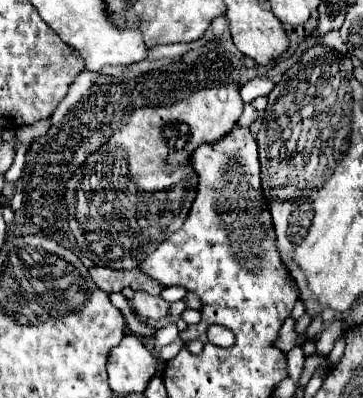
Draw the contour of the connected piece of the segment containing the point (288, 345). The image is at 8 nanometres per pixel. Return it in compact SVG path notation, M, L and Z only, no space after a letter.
M287 317L281 331L279 331L279 337L275 341L275 345L283 351L283 353L289 353L295 345L303 345L307 341L307 335L305 333L295 333L295 319L293 317Z

